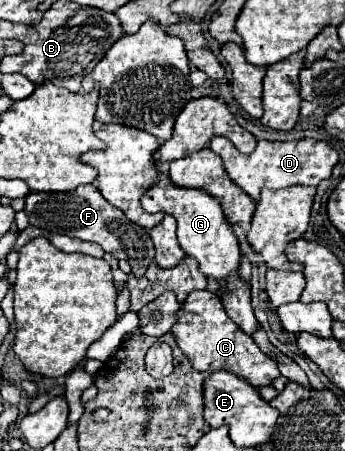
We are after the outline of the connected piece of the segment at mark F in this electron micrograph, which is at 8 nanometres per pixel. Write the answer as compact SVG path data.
M80 186L72 192L30 192L24 198L24 212L36 228L52 228L56 234L68 234L78 240L90 240L100 244L106 252L116 258L126 258L132 264L136 276L144 274L148 264L154 260L154 246L148 232L130 222L122 210L114 208L102 198L96 186Z

